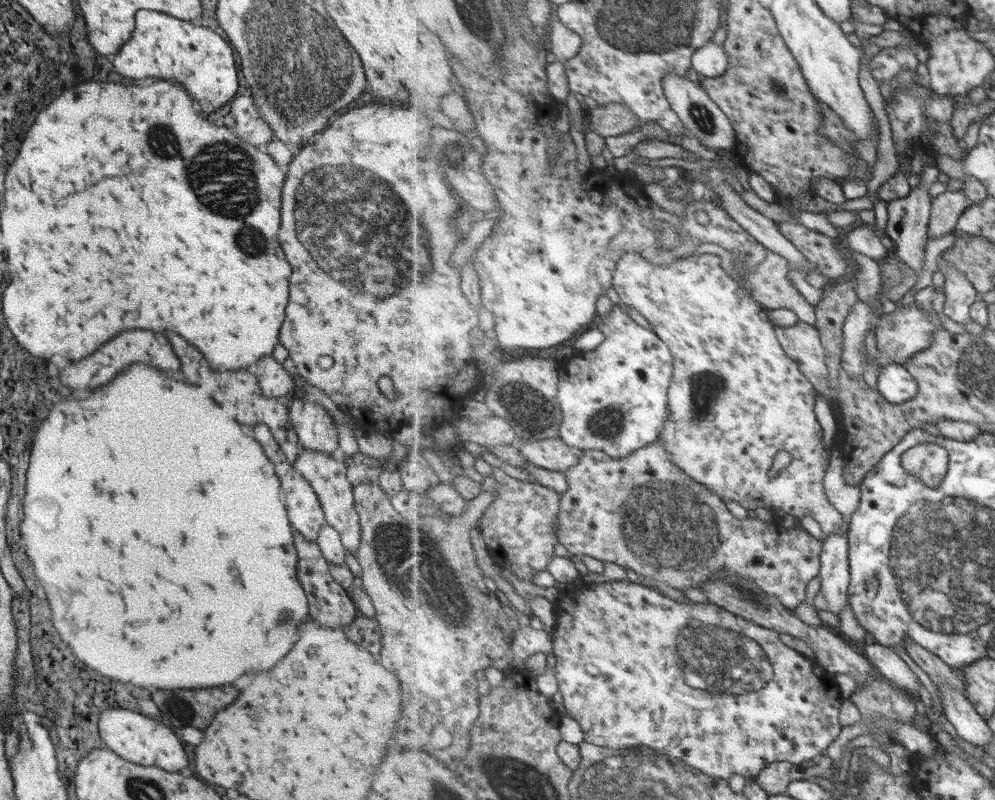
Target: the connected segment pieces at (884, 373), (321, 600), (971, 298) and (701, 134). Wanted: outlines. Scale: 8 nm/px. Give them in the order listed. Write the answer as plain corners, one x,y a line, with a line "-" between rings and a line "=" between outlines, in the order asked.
890,362
880,370
878,389
889,402
899,404
915,398
919,384
903,365
=
292,528
293,546
297,553
296,577
303,589
307,612
310,620
318,622
319,626
325,628
338,628
348,625
355,616
357,610
353,607
350,597
343,588
329,575
327,571
326,558
320,553
316,541
308,541
299,531
=
940,259
939,272
945,276
946,284
943,288
945,301
943,312
953,321
962,324
972,320
970,310
972,304
978,300
979,292
967,280
963,272
959,272
953,264
=
667,73
663,81
670,105
691,132
691,136
695,136
703,146
712,150
731,149
737,146
738,136
733,123
725,111
711,98
706,91
706,86
679,73

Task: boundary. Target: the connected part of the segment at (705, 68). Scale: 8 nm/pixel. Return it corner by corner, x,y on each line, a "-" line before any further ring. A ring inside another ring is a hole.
711,40
701,49
697,49
693,56
693,68
707,80
723,76
729,68
729,57
723,44

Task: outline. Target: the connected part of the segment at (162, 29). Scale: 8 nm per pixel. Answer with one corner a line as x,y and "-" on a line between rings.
139,9
135,12
135,28
127,44
113,56
111,64
117,74
133,78
165,78
184,86
186,93
201,104
205,115
232,100
237,90
237,70
233,61
234,50
227,42
207,28
189,21
168,16
166,13

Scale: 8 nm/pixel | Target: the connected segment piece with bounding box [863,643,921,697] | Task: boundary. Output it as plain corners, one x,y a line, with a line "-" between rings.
882,644
866,645
866,657
874,664
882,676
889,679
895,686
903,688
909,694
919,697
919,680
915,672
907,666
905,660
897,655
894,649

